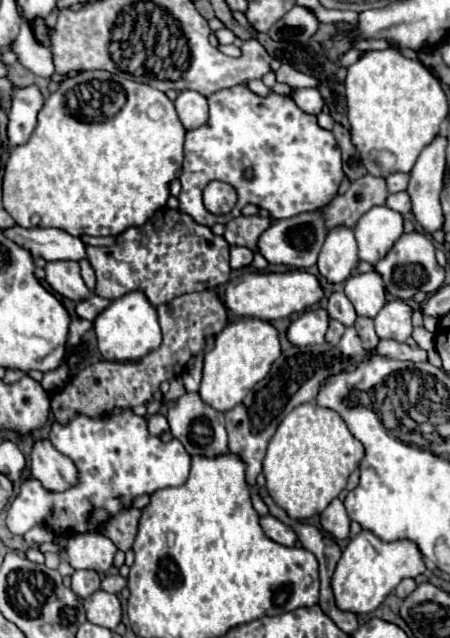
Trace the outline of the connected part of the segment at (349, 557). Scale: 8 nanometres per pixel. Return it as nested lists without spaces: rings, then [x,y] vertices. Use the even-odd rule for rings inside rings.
[[[362,530],[348,542],[346,550],[342,552],[342,558],[332,578],[332,590],[336,596],[336,604],[342,610],[350,610],[354,614],[368,614],[384,602],[384,598],[400,584],[400,580],[416,578],[418,574],[424,572],[426,572],[424,556],[416,542],[412,540],[384,542],[374,532]]]

